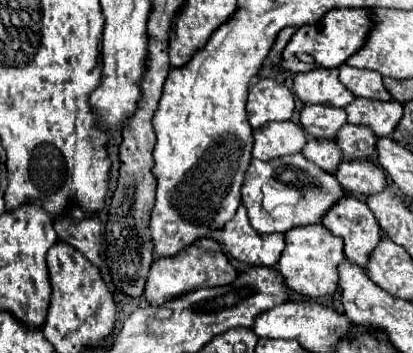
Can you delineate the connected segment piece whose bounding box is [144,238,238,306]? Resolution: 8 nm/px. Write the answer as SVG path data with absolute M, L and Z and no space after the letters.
M200 238L200 244L192 244L190 248L178 252L170 258L156 258L152 262L152 268L148 272L144 298L152 306L160 306L162 302L168 302L180 294L186 294L196 288L214 288L230 284L236 278L236 270L228 262L228 258L222 254L220 246L212 238Z

